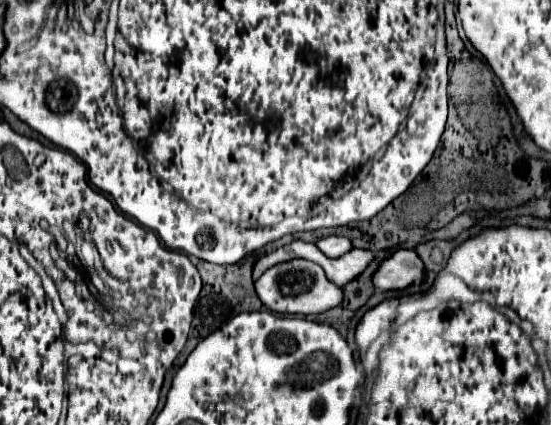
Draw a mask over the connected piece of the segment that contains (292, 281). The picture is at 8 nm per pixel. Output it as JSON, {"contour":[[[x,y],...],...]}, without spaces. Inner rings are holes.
{"contour":[[[292,259],[270,267],[256,281],[256,293],[264,303],[264,307],[268,307],[270,311],[290,313],[290,315],[318,315],[342,305],[344,301],[344,289],[334,285],[326,277],[326,273],[322,273],[320,265],[304,259]]]}

